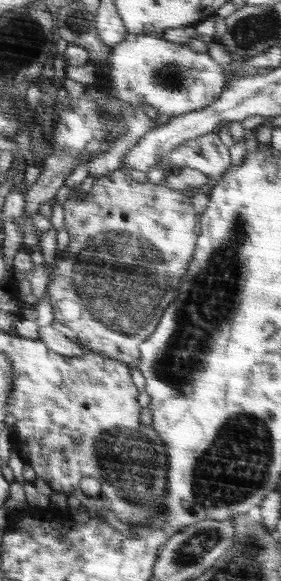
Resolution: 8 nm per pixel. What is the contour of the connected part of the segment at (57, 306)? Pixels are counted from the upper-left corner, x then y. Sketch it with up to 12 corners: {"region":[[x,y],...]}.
{"region":[[121,169],[64,200],[48,280],[134,366],[193,258],[192,199]]}

